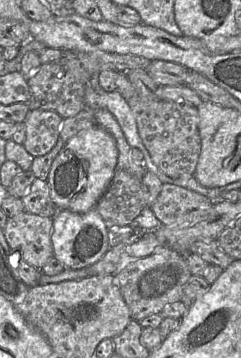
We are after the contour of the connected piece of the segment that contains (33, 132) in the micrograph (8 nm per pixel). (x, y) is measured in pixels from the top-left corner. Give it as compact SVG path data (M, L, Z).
M33 109L27 114L26 138L23 143L34 157L49 153L56 145L63 118L55 111Z

